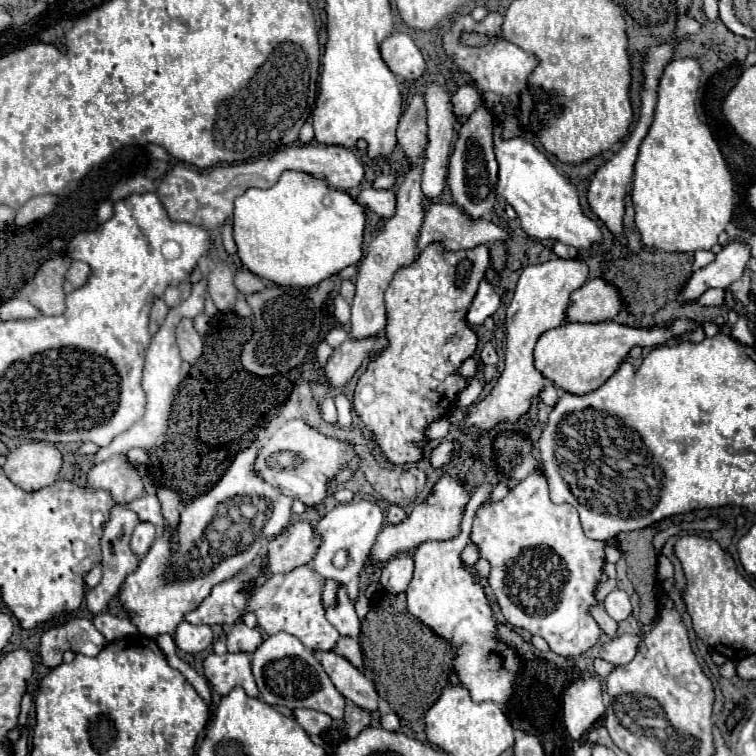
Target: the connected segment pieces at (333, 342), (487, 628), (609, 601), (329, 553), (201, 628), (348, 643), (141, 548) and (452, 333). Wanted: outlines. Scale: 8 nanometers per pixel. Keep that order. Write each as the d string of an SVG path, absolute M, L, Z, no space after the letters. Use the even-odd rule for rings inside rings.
M334 327L329 332L325 340L332 348L337 348L348 338L346 331L342 327Z
M481 485L473 491L471 499L465 505L459 535L445 541L425 541L415 549L415 573L407 587L407 607L409 613L413 613L437 635L445 637L451 645L457 647L455 671L459 675L461 685L465 685L475 703L505 703L513 693L513 681L519 669L519 655L495 637L493 611L475 573L469 571L465 561L461 559L465 545L471 541L471 525L475 513L479 505L489 497L489 493L491 485Z
M615 589L611 591L605 601L603 607L607 609L607 613L615 619L615 621L623 621L629 617L631 613L631 603L629 603L629 595L623 589Z
M353 501L353 503L339 503L333 511L329 511L325 517L319 519L319 523L315 525L315 535L319 537L321 545L313 557L313 561L309 563L309 567L325 577L325 579L337 579L339 583L343 583L347 587L349 597L355 601L357 593L359 593L359 583L361 583L361 571L363 565L369 557L369 551L379 535L379 529L383 525L383 513L381 509L371 503L371 501ZM337 551L345 551L349 555L349 563L343 569L337 569L333 565L333 557Z
M183 621L173 633L173 641L183 653L199 653L213 641L213 631L209 625L189 625Z
M341 637L335 645L335 651L339 655L343 655L345 659L349 659L355 667L361 667L363 665L363 657L361 657L361 647L359 647L359 641L355 637Z
M139 523L133 529L133 535L131 535L131 549L133 549L133 553L137 557L145 557L147 551L151 549L151 545L155 543L155 537L157 537L155 525L151 525L151 523Z
M431 243L419 257L395 273L389 289L385 291L385 305L389 321L385 335L389 347L383 355L369 361L367 371L361 375L355 387L355 411L361 421L375 433L385 457L393 463L411 463L421 459L421 443L427 441L425 427L445 415L445 407L451 407L457 393L465 387L465 379L451 375L465 359L469 359L477 347L477 335L467 327L467 309L477 293L477 285L489 267L489 247L479 245L465 251L443 251L441 245Z

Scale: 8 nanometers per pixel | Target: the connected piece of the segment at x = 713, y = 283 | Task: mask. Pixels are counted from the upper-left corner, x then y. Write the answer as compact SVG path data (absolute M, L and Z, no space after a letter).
M743 239L729 241L721 253L717 253L715 261L707 267L695 271L685 285L685 291L681 293L681 299L699 299L701 293L705 293L711 287L729 287L731 283L739 281L743 275L743 269L747 261L751 259L751 247Z

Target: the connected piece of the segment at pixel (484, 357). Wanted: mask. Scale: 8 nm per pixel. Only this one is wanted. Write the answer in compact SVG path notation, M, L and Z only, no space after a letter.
M485 343L483 349L481 349L481 363L483 365L497 365L499 357L497 357L497 351L493 349L491 343Z

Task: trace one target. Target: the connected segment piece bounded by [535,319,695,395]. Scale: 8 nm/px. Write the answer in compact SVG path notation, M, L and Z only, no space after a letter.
M677 319L669 329L653 327L653 329L633 329L625 325L617 325L613 321L603 323L563 323L555 329L545 331L537 345L535 345L535 367L537 371L549 379L555 387L573 393L573 395L587 395L599 389L621 365L633 345L639 347L655 347L663 345L671 337L683 335L685 331L693 329L695 325Z

